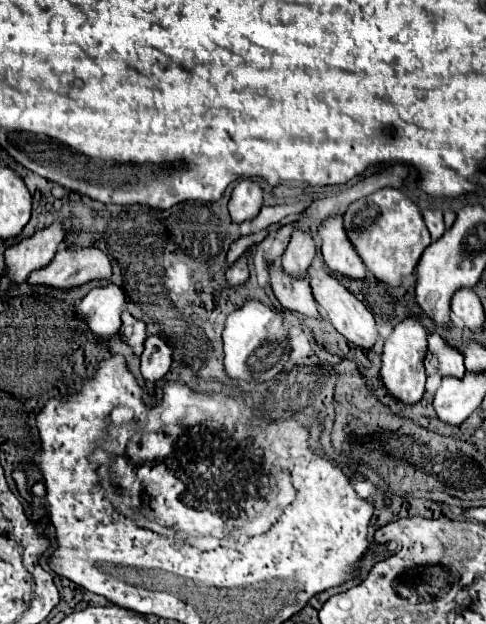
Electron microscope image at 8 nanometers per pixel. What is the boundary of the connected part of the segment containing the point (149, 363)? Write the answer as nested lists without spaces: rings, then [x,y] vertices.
[[[148,335],[142,353],[142,375],[148,381],[148,387],[154,387],[158,379],[162,379],[172,365],[172,349],[158,335]]]

